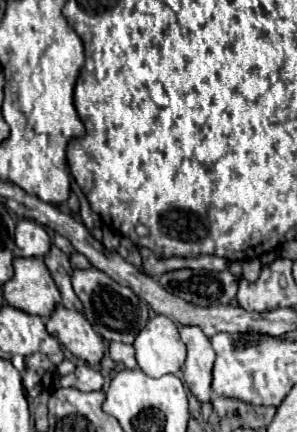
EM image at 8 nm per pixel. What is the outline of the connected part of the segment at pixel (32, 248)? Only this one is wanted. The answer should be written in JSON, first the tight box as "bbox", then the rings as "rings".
{"bbox":[16,219,50,257],"rings":[[[22,219],[16,225],[16,257],[46,257],[50,251],[50,237],[42,225]]]}

